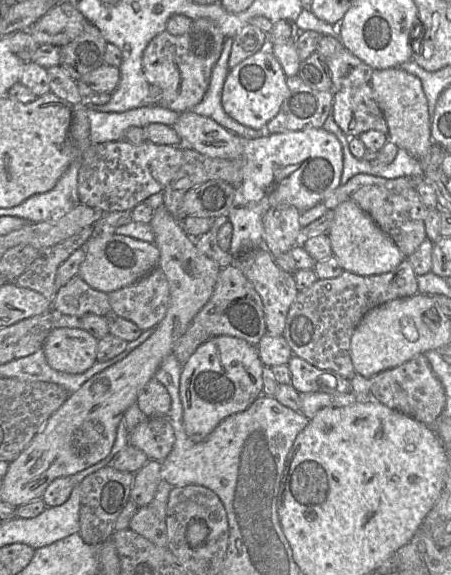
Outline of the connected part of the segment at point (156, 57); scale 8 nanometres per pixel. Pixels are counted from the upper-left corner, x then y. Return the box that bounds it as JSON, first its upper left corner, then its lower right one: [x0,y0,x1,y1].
[142,18,224,114]

